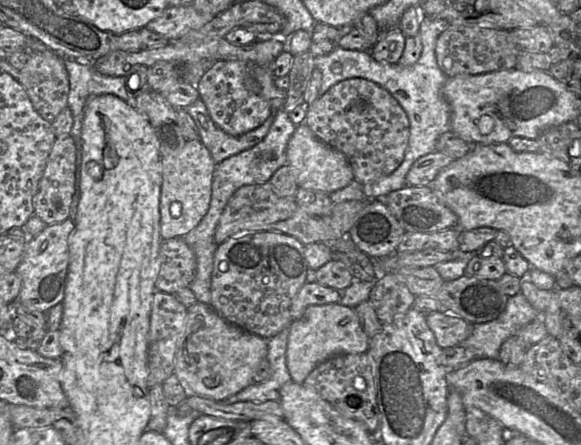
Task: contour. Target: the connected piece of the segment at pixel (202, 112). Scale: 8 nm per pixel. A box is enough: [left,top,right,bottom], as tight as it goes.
[186,96,275,164]

